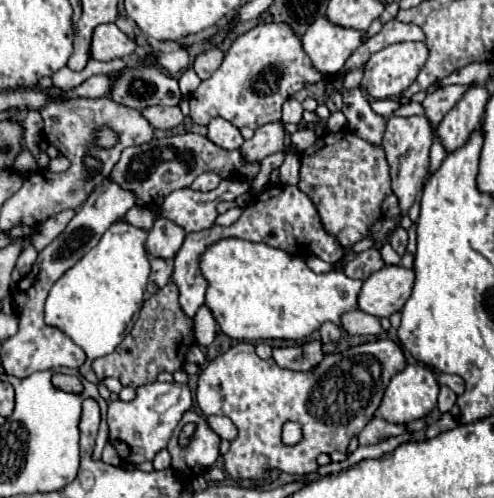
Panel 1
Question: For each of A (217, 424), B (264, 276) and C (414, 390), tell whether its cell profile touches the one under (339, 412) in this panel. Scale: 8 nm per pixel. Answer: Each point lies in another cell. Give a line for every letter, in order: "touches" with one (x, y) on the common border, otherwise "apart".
A: touches (229, 420)
B: touches (245, 340)
C: touches (387, 386)

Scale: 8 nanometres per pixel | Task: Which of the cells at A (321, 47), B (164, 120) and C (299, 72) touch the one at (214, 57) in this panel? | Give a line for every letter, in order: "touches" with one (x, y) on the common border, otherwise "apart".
A: apart
B: apart
C: touches (216, 70)

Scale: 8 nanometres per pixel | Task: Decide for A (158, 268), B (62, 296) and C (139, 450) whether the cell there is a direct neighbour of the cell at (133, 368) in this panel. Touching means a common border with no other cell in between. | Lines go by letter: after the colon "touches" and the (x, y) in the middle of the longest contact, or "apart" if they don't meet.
A: touches (159, 289)
B: touches (119, 343)
C: touches (146, 383)

